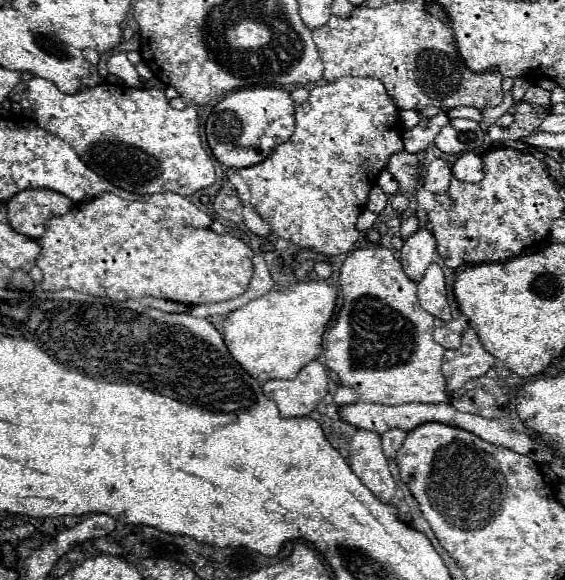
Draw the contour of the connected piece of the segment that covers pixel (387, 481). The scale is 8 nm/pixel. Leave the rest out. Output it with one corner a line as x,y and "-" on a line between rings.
358,430
352,436
350,468
382,502
392,504
396,492
408,492
412,496
407,484
401,481
398,469
390,469
390,460
382,454
376,432

